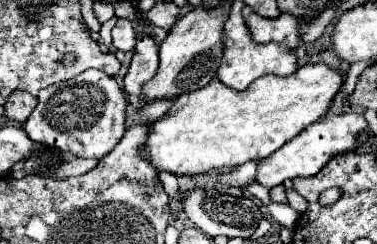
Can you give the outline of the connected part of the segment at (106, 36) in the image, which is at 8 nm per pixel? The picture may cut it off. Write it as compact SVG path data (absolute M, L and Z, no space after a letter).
M114 16L107 22L103 23L99 32L99 43L103 43L105 45L110 45L112 42L111 39L111 31L113 27L115 26L116 22L118 21L118 18Z

